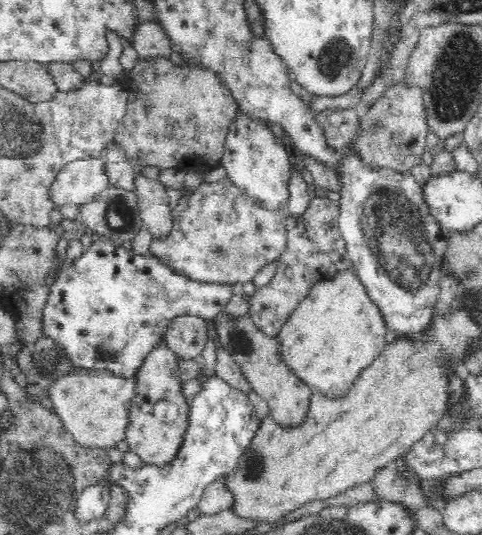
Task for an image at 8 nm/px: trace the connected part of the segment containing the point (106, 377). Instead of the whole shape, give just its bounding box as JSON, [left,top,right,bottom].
[47,371,134,448]

